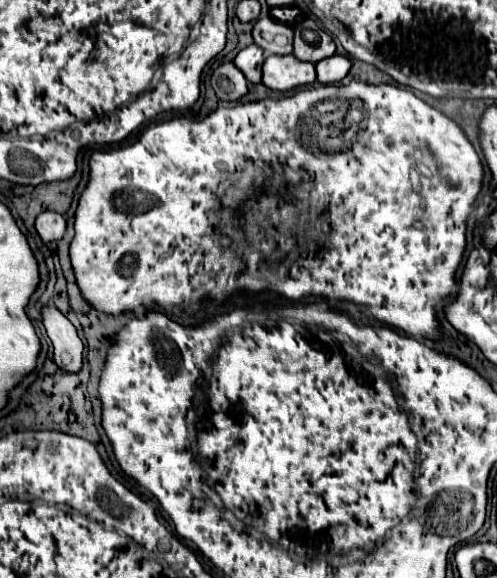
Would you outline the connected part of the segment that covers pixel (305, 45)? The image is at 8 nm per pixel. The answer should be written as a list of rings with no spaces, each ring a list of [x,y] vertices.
[[[311,18],[299,22],[297,26],[293,26],[295,30],[295,50],[293,54],[299,60],[307,60],[307,62],[319,62],[327,56],[335,54],[335,42],[333,38]]]

